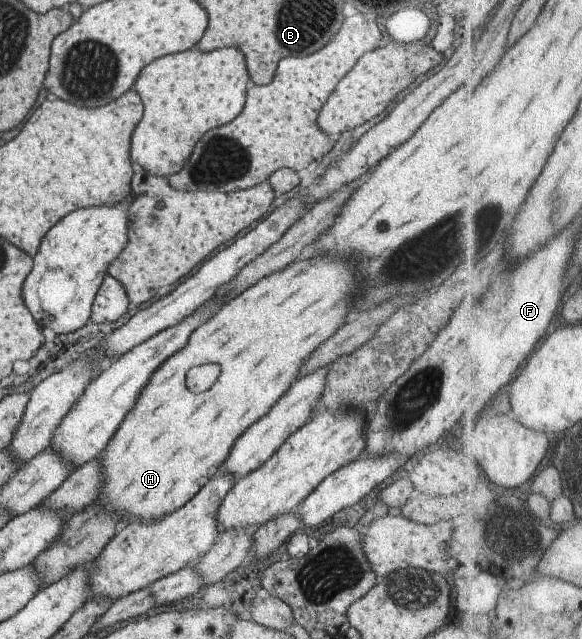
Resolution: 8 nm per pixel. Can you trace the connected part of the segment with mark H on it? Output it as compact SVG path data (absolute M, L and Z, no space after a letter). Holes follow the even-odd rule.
M303 255L301 259L290 263L288 267L259 279L253 286L244 290L240 295L233 297L229 302L217 309L206 321L197 325L189 333L185 344L171 356L168 356L149 375L146 383L141 387L133 406L125 413L123 420L111 435L107 446L97 456L101 466L102 483L100 484L100 489L94 502L98 503L109 513L116 513L121 518L119 524L132 523L133 521L142 523L157 521L165 515L172 513L174 510L181 508L183 503L187 502L211 477L219 473L219 468L221 468L221 464L225 460L229 449L233 446L233 443L242 431L245 431L251 424L257 422L257 419L261 418L273 406L273 402L287 390L287 386L295 378L297 368L303 362L303 358L307 356L307 352L311 352L325 338L329 338L337 330L337 326L345 320L347 310L343 308L343 304L347 306L351 288L355 288L355 274L351 272L351 264L345 262L345 260L325 260L325 258L319 258L317 260L317 258L319 258L319 255L317 257L309 256L309 258ZM203 364L217 364L219 366L219 374L217 374L215 382L209 386L209 390L203 390L203 392L197 393L191 392L185 385L185 374L187 374L187 370L192 366L203 366Z

